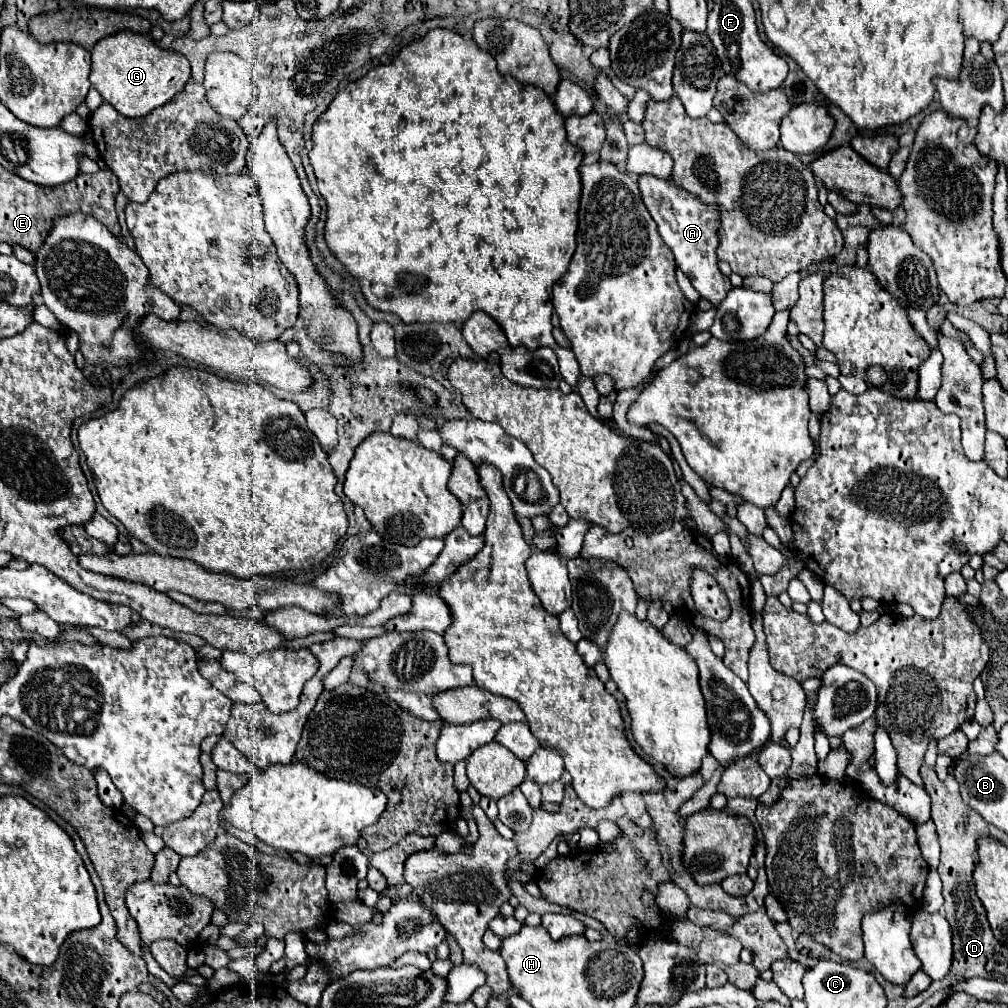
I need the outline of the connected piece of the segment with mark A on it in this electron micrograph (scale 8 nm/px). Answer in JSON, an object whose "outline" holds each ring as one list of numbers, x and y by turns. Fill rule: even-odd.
{"outline":[[651,174,639,176,639,190,643,204,647,206,649,214,657,222,659,234,665,240,665,244,675,254,679,270,685,272,685,276,691,280,693,288,701,294,701,298,713,302,715,306,727,296,731,290,731,282,727,276,721,274,717,266,717,246,719,246,719,206,699,202,693,194,687,194,687,190,679,190,675,182,651,178]]}

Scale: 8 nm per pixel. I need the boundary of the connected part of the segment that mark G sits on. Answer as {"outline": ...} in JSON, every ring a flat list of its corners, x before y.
{"outline":[[129,30,117,32,99,40,91,48,91,84,101,94,103,102,111,104,119,114,127,118,147,116,157,106,169,102,183,90,191,76,189,60,171,50,159,48,149,36]]}

